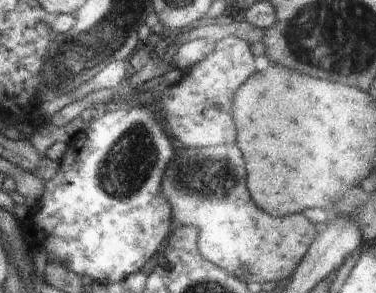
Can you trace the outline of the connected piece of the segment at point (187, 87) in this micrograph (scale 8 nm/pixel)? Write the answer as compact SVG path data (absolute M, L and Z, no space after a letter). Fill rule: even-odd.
M227 36L214 42L209 55L200 59L185 72L181 80L169 87L161 95L161 119L167 123L167 131L181 141L181 147L195 149L211 147L211 145L235 145L235 127L231 121L231 103L235 89L245 83L255 73L255 56L249 50L250 43L237 36Z

